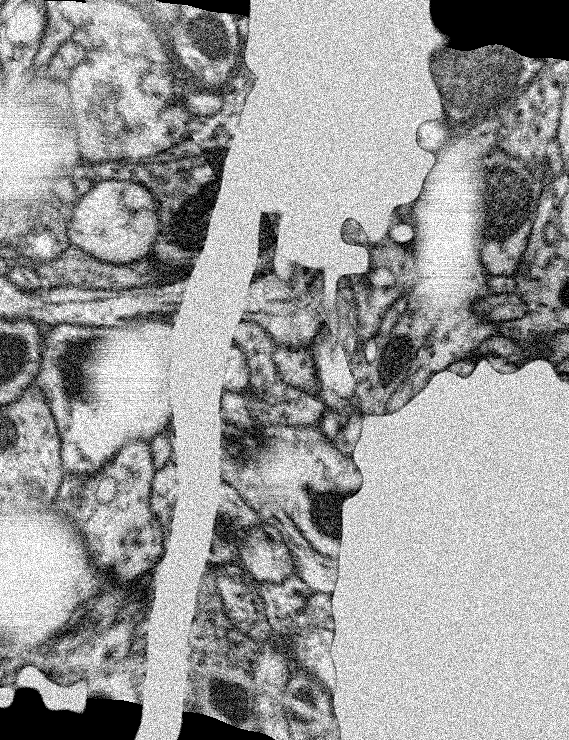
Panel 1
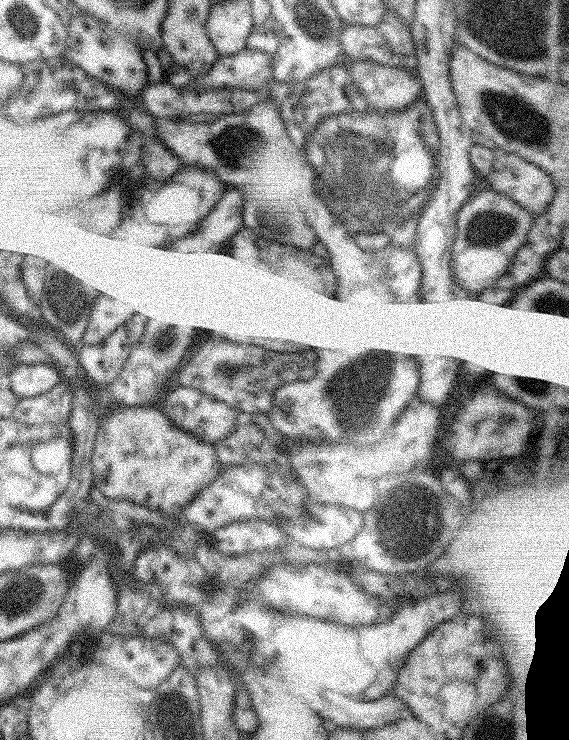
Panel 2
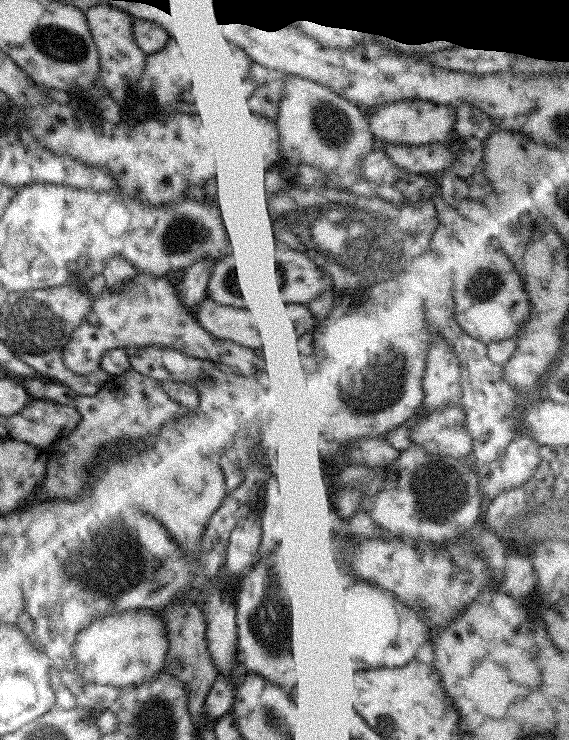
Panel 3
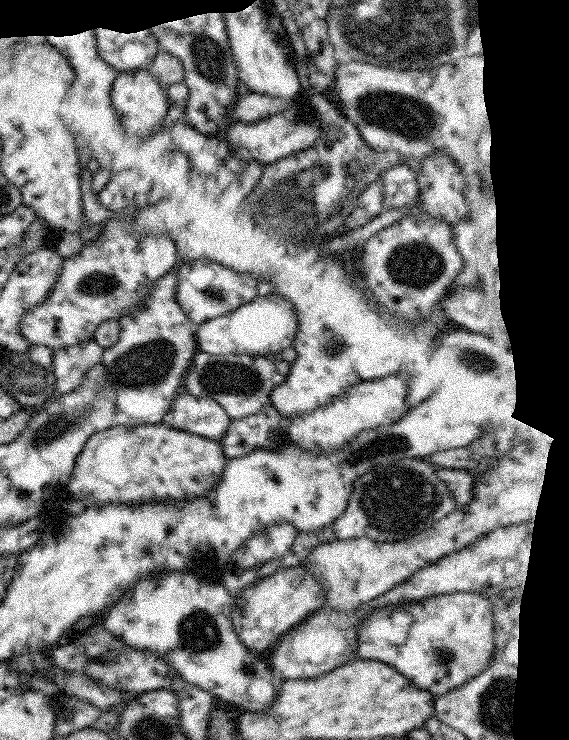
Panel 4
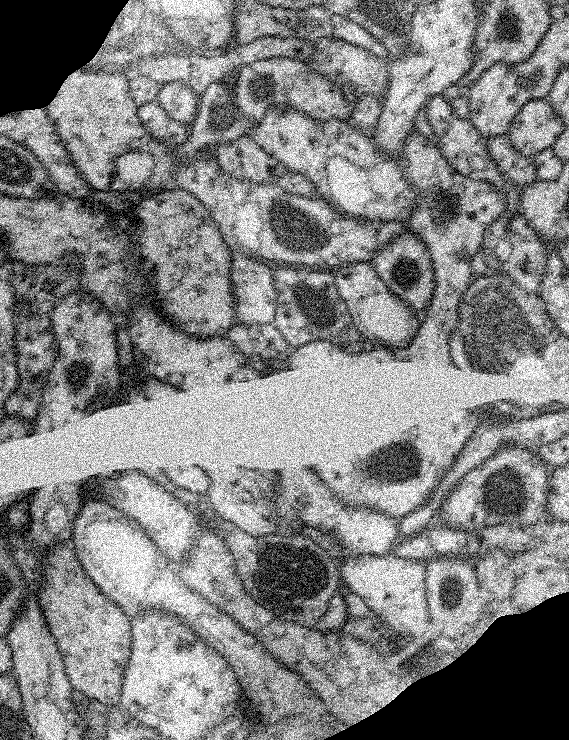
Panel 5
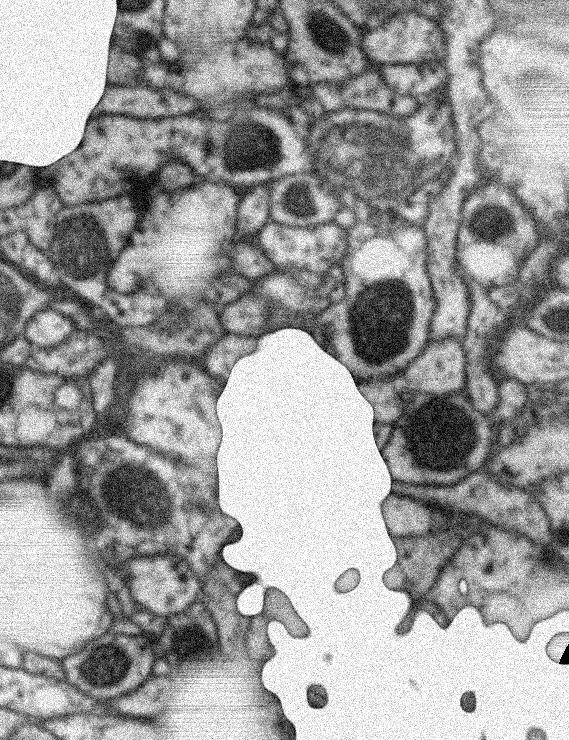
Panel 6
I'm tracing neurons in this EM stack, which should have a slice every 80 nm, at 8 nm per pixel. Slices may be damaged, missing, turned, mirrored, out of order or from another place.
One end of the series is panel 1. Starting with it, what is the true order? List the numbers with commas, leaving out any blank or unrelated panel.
1, 3, 6, 2, 5, 4

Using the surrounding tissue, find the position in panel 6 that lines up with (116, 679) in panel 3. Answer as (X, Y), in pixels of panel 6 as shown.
(162, 609)

